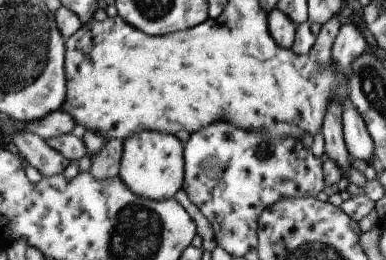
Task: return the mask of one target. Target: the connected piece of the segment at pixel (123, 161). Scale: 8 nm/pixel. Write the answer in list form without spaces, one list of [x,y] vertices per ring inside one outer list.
[[[143,131],[121,140],[119,180],[134,194],[162,201],[173,197],[183,182],[183,144],[174,134]]]

